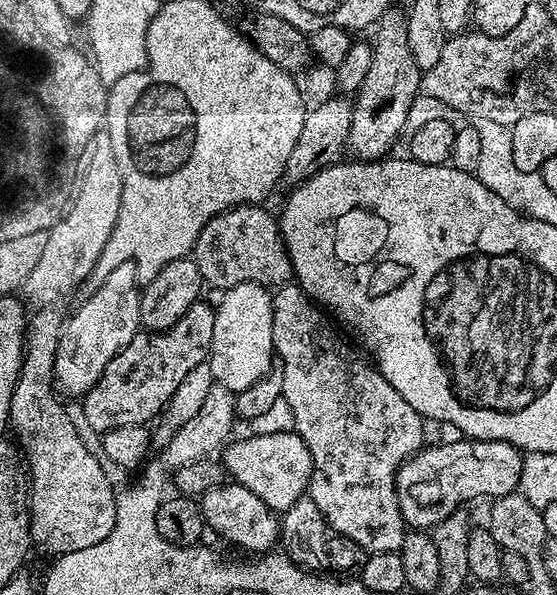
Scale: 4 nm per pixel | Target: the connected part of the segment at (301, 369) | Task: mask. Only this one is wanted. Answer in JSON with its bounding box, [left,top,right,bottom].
[272,284,425,554]

